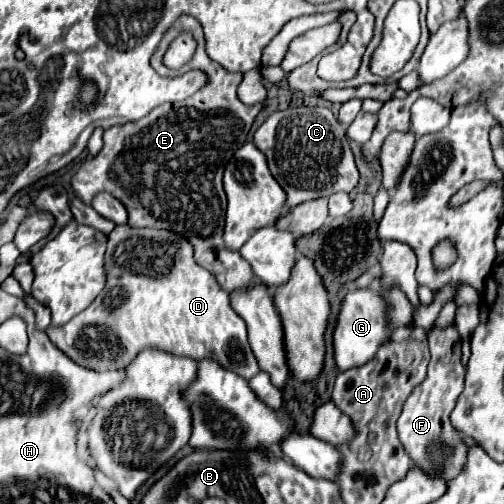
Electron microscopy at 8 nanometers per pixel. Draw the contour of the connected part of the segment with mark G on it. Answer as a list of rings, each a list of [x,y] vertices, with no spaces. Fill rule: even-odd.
[[[354,289],[348,291],[342,299],[340,313],[336,319],[332,345],[334,345],[334,361],[338,371],[346,371],[352,367],[364,365],[364,361],[370,361],[376,353],[376,349],[388,341],[390,331],[384,323],[384,301],[374,289]]]

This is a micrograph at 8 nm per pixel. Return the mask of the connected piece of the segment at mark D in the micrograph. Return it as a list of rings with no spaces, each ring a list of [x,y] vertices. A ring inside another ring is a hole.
[[[72,199],[70,209],[74,219],[80,225],[94,227],[104,235],[108,235],[108,249],[104,259],[104,269],[108,277],[106,277],[104,289],[88,309],[84,309],[80,315],[68,321],[64,327],[50,325],[46,329],[46,335],[60,351],[64,351],[72,361],[94,371],[124,369],[144,347],[156,347],[172,355],[190,357],[196,361],[206,357],[216,359],[222,367],[232,369],[246,381],[260,371],[250,351],[250,345],[246,341],[244,319],[230,309],[228,293],[214,281],[212,273],[208,273],[194,261],[194,251],[192,251],[192,245],[186,241],[186,237],[180,237],[178,233],[158,231],[158,229],[134,229],[130,225],[114,227],[104,217],[100,217],[92,207],[84,207],[84,203],[76,199]]]

